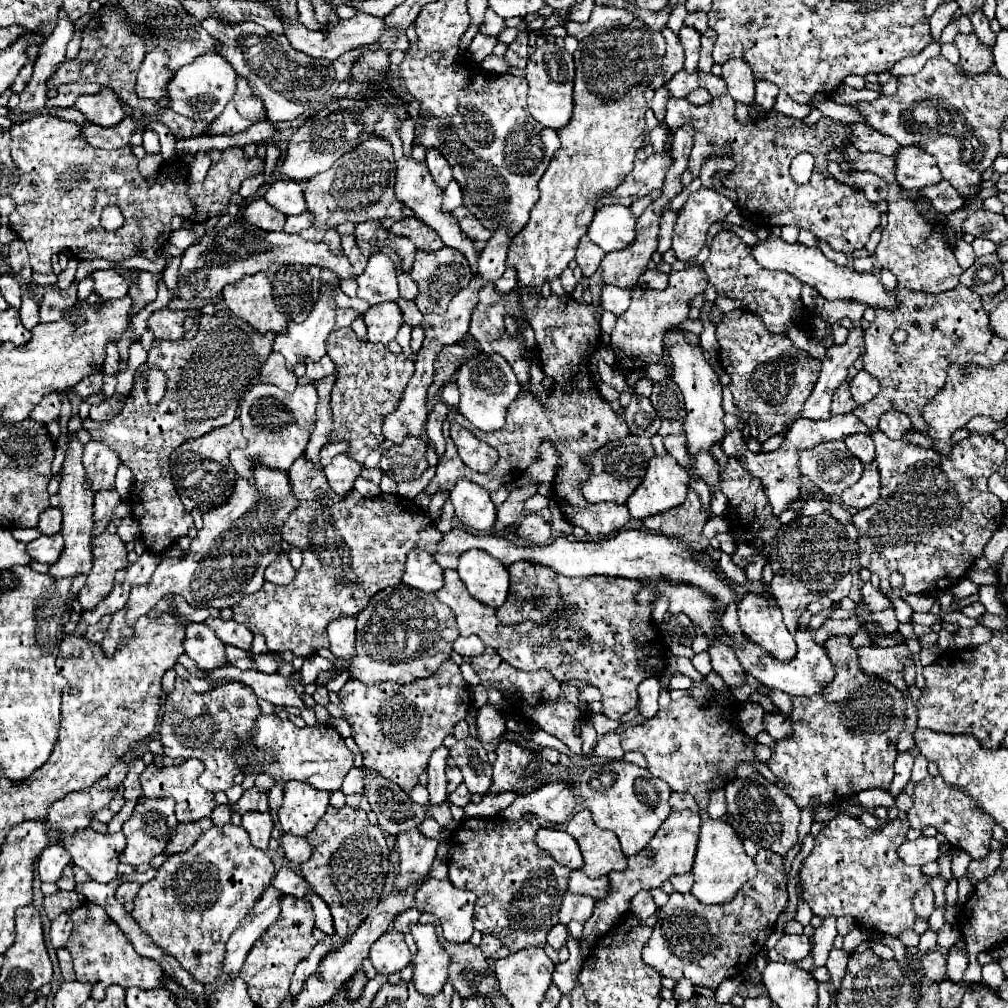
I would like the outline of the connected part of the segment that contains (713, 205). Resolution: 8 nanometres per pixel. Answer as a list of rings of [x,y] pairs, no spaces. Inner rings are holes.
[[[702,186],[698,192],[694,192],[682,206],[674,224],[672,250],[676,252],[676,258],[684,262],[688,262],[688,258],[694,258],[706,242],[710,224],[724,220],[724,216],[732,208],[734,204],[714,190]]]

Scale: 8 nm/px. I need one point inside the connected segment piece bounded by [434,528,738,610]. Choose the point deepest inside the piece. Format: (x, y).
(635, 554)

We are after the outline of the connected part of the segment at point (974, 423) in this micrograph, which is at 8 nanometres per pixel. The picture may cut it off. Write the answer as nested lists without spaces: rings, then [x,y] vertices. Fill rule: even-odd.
[[[976,416],[972,418],[965,428],[970,432],[977,433],[993,433],[996,429],[1004,428],[1006,426],[1005,421],[994,422],[991,418],[984,416]]]

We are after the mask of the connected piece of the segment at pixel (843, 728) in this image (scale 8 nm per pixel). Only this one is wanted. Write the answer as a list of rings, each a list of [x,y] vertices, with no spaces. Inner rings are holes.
[[[836,636],[826,642],[826,652],[836,666],[836,678],[832,684],[826,686],[826,690],[812,698],[792,698],[794,710],[792,710],[792,724],[794,724],[794,736],[790,740],[778,740],[778,746],[774,746],[774,756],[768,762],[770,772],[782,780],[780,786],[782,792],[786,792],[800,810],[804,810],[814,798],[818,798],[818,804],[832,806],[840,800],[856,796],[862,790],[880,788],[888,790],[894,778],[894,762],[896,762],[896,738],[904,730],[904,696],[890,688],[884,680],[874,680],[874,676],[862,676],[858,672],[858,652],[850,646],[848,636]]]

